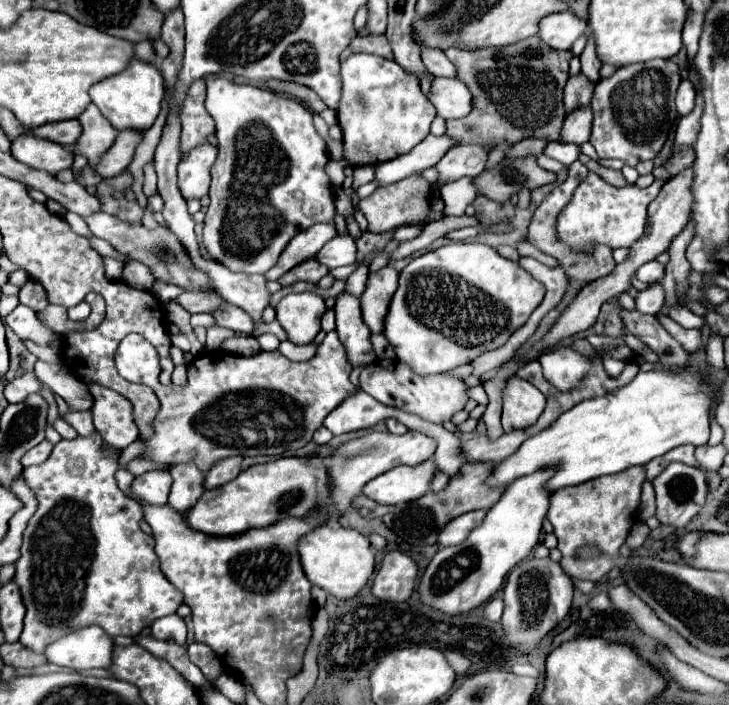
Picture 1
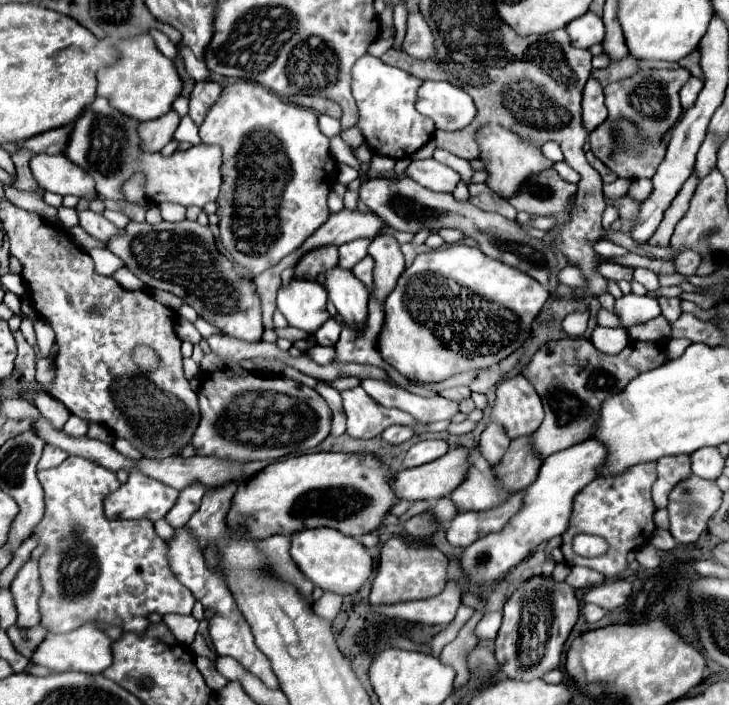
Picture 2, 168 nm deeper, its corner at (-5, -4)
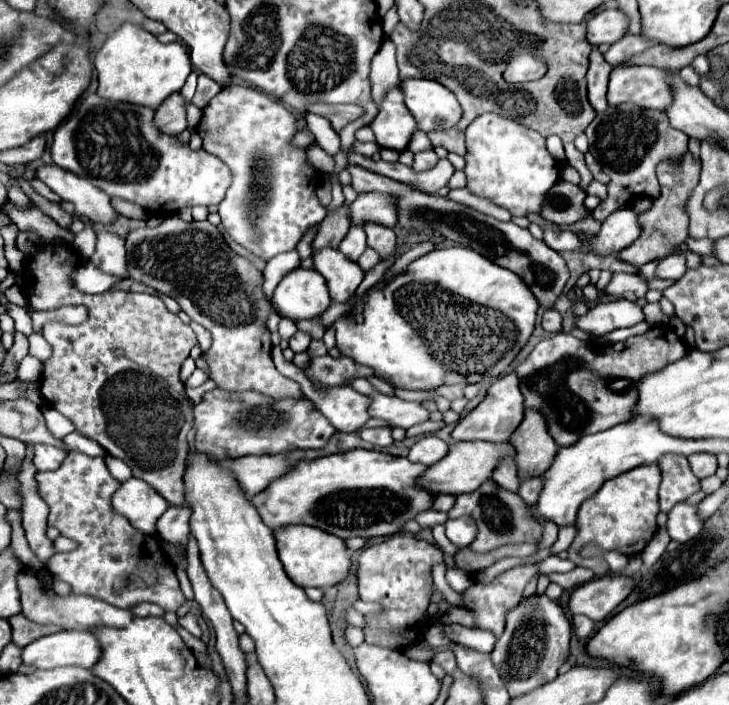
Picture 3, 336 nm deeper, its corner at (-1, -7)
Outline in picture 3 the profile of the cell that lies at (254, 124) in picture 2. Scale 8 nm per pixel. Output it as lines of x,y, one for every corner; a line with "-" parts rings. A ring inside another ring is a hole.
241,84
225,86
203,110
197,134
203,140
203,148
209,154
219,156
231,170
231,186
219,204
219,216
225,232
251,254
261,260
271,260
273,256
295,250
303,238
303,230
319,224
326,216
327,210
321,206
315,183
320,183
319,172
307,160
307,148
295,146
291,140
297,134
299,118
287,110
279,100

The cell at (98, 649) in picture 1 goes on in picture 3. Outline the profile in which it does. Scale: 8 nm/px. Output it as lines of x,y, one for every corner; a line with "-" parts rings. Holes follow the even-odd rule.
61,630
25,646
21,658
25,676
35,670
51,670
59,666
93,668
93,664
101,658
101,646
87,630

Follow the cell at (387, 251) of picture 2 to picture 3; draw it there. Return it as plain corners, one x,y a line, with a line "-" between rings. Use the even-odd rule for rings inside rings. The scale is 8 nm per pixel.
365,224
363,228
367,232
367,246
377,250
381,260
395,254
395,232
391,228
379,226
379,224

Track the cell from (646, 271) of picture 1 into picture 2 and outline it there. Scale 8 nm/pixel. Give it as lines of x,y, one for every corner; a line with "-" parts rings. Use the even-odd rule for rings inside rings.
635,269
633,271
633,281
639,281
647,291
655,291
659,289
659,279
653,271
649,269

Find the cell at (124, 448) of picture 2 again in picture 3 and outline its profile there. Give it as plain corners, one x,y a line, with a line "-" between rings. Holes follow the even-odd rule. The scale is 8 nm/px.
135,476
119,486
111,498
111,506
143,534
155,534
155,522
169,508
157,490

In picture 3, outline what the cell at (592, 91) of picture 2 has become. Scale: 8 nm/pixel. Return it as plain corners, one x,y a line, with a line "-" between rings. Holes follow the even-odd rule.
593,46
591,64
589,64
589,72
587,72
587,98
597,114
601,114
607,108
605,94
607,94
607,82
609,82
611,70
613,70
613,66
607,64
603,60
601,52

